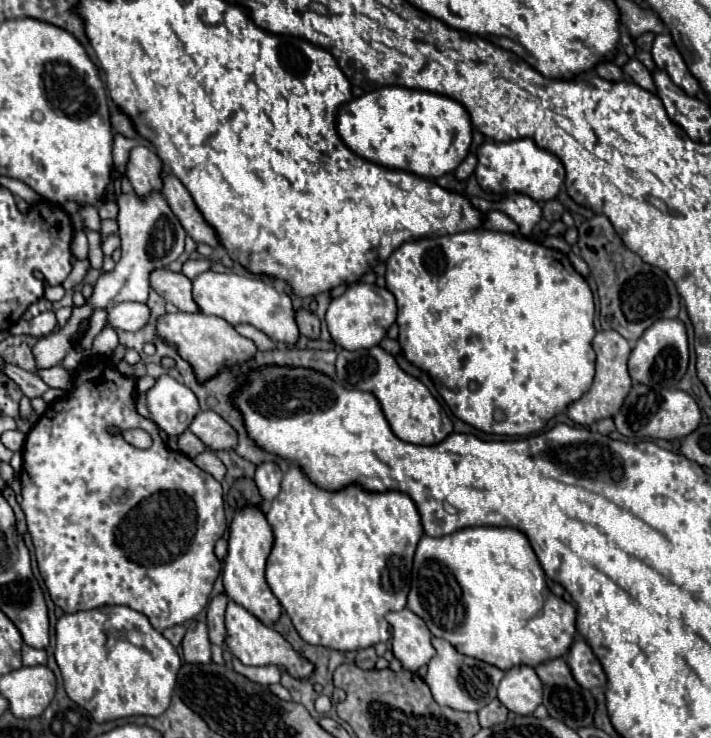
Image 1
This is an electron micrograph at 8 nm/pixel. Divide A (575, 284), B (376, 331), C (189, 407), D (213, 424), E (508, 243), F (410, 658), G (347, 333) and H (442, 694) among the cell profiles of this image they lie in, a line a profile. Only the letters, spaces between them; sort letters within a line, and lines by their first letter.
A E
B G
C
D
F
H

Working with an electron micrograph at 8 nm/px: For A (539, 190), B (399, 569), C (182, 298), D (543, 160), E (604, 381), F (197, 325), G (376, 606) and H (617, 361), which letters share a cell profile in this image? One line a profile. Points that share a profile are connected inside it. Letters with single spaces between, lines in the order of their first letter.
A D
B G
C
E H
F

